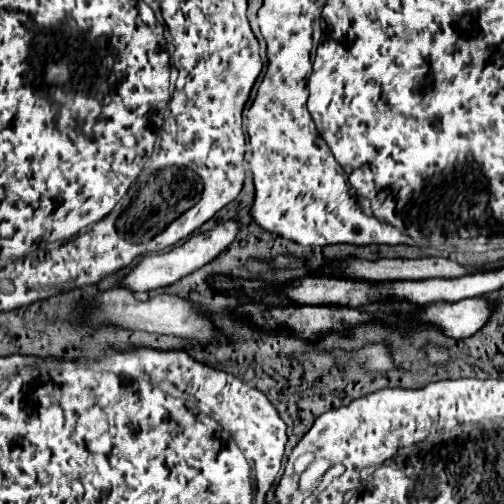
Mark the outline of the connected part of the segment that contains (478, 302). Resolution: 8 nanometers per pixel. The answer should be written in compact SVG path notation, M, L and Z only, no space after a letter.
M466 298L460 302L436 302L426 306L416 322L438 324L452 338L472 336L490 318L490 304L484 298Z

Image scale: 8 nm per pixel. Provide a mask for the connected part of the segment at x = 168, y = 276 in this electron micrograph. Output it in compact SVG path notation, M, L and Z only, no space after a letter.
M230 218L230 220L224 220L224 222L218 222L212 230L208 232L202 232L202 234L194 234L190 236L182 246L176 246L172 248L170 252L166 254L156 254L156 256L146 256L126 278L124 278L124 286L134 290L134 292L148 292L148 290L154 290L154 288L162 288L162 286L168 286L168 284L174 284L176 280L184 278L186 274L192 274L194 270L206 266L208 262L212 262L218 254L222 254L224 250L230 248L230 244L236 240L238 232L242 228L242 222L240 218Z

